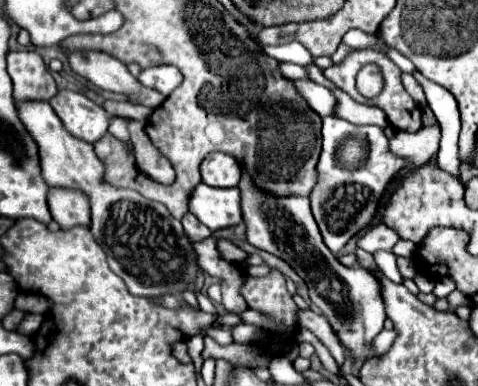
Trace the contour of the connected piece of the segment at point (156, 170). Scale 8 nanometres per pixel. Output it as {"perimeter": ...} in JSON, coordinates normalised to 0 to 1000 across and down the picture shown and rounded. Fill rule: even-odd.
{"perimeter":[[[259,306],[268,342],[272,342],[272,363],[285,383],[285,404],[289,404],[289,430],[301,451],[310,451],[314,461],[322,461],[326,472],[339,477],[360,477],[364,472],[364,435],[360,425],[331,399],[326,383],[318,383],[318,368],[310,368],[305,347],[301,347],[301,316],[276,311],[276,306]]]}

